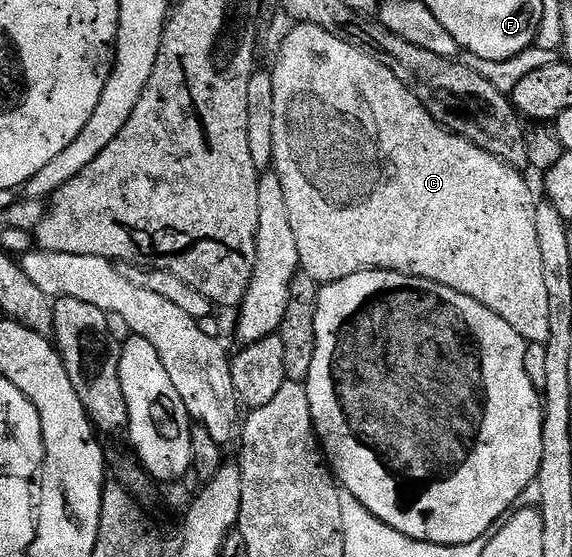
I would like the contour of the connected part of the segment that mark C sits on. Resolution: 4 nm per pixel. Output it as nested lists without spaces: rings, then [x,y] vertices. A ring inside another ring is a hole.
[[[296,23],[294,27],[295,29],[284,38],[283,45],[279,48],[279,57],[275,60],[275,68],[270,69],[273,78],[273,171],[281,178],[281,186],[285,190],[285,203],[289,206],[289,226],[293,226],[293,235],[297,237],[297,254],[299,255],[299,266],[302,272],[309,274],[309,278],[313,278],[321,286],[332,284],[341,278],[349,278],[349,274],[374,272],[376,270],[400,272],[406,276],[425,278],[429,282],[449,286],[449,290],[457,290],[461,294],[481,302],[481,306],[485,306],[489,310],[493,310],[493,314],[505,318],[505,322],[509,322],[509,326],[513,326],[513,330],[517,330],[517,334],[521,334],[521,338],[527,341],[528,344],[546,344],[551,336],[549,334],[549,293],[545,291],[545,274],[541,270],[541,250],[537,246],[537,214],[535,213],[537,197],[531,193],[531,188],[527,185],[526,178],[523,177],[524,173],[520,169],[512,168],[503,160],[498,160],[493,154],[473,146],[473,142],[455,135],[454,132],[448,132],[442,124],[438,124],[431,117],[429,110],[425,110],[425,106],[421,106],[421,102],[417,102],[417,98],[404,84],[397,82],[393,70],[389,70],[385,66],[381,66],[381,62],[369,58],[369,54],[349,46],[349,42],[341,42],[341,38],[333,38],[333,34],[329,34],[329,30],[321,30],[321,26]]]

